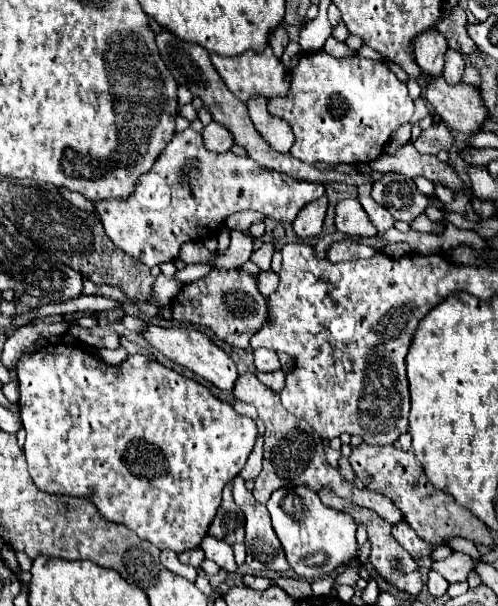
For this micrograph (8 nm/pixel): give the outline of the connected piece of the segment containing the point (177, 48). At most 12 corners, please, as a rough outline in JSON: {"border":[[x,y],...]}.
{"border":[[162,30],[162,60],[264,168],[306,182],[360,186],[384,173],[322,172],[272,150],[226,88],[206,48]]}

